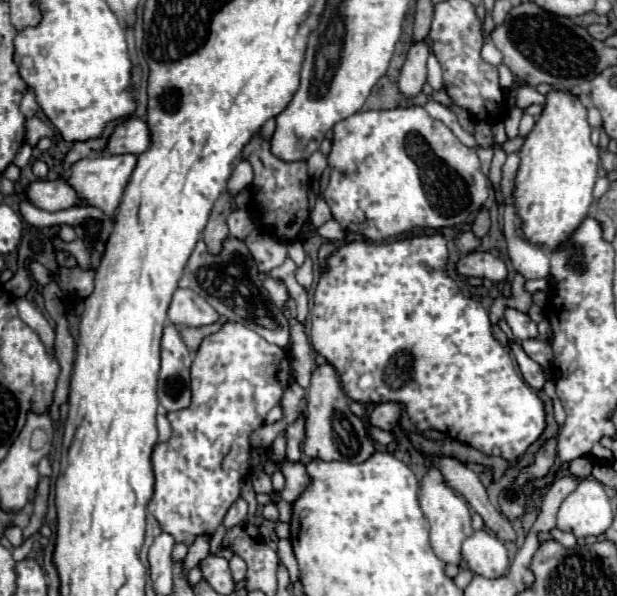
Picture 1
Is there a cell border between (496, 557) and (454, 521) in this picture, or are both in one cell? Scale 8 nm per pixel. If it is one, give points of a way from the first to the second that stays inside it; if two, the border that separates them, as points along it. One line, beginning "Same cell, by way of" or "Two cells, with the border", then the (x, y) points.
Two cells, with the border (469, 571), (461, 548), (464, 541), (470, 535), (473, 535), (475, 530)

